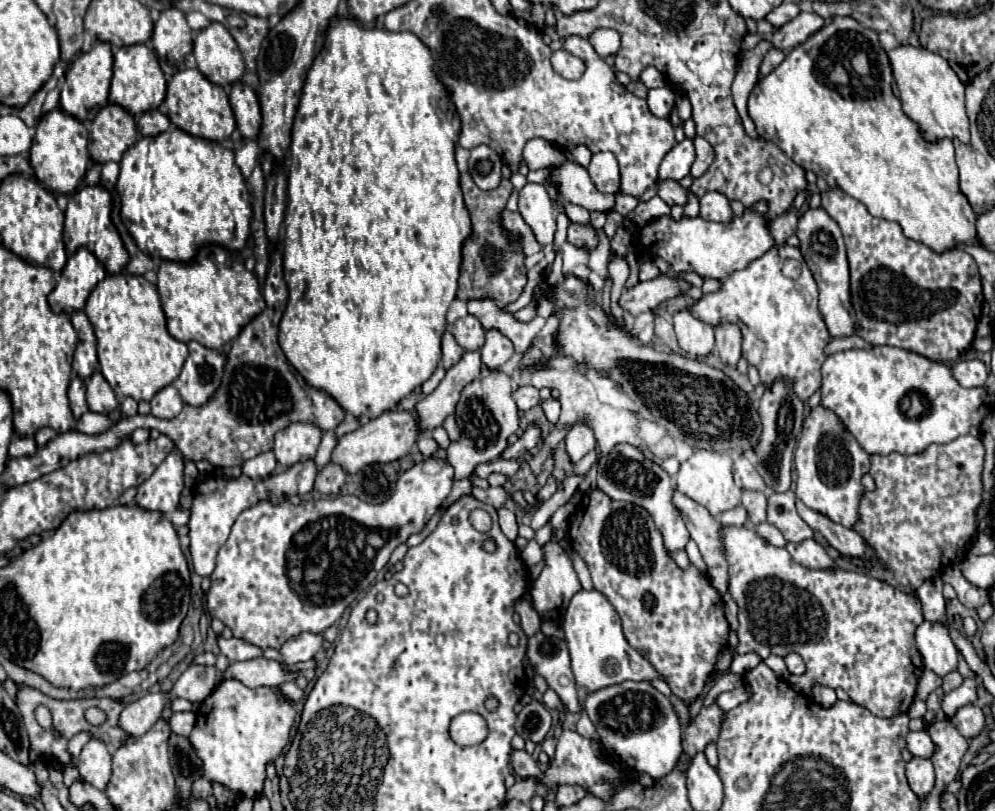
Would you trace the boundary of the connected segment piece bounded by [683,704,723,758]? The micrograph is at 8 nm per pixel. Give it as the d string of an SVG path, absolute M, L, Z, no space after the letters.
M717 704L709 708L701 708L697 718L683 728L683 750L693 758L699 750L705 750L707 742L717 740L719 736L719 726L723 720L723 712L717 708Z

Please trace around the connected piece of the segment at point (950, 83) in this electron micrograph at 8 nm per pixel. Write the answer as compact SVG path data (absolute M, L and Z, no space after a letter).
M901 44L887 52L893 78L899 88L899 98L905 114L919 124L927 140L937 138L959 138L961 142L969 142L969 120L965 114L965 86L959 76L951 70L945 58L939 54L919 46Z

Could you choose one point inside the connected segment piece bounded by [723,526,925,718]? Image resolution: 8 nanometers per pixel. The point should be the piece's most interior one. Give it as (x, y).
(865, 643)

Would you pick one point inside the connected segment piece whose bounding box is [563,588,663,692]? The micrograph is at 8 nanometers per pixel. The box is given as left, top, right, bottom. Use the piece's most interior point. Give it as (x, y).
(600, 656)

